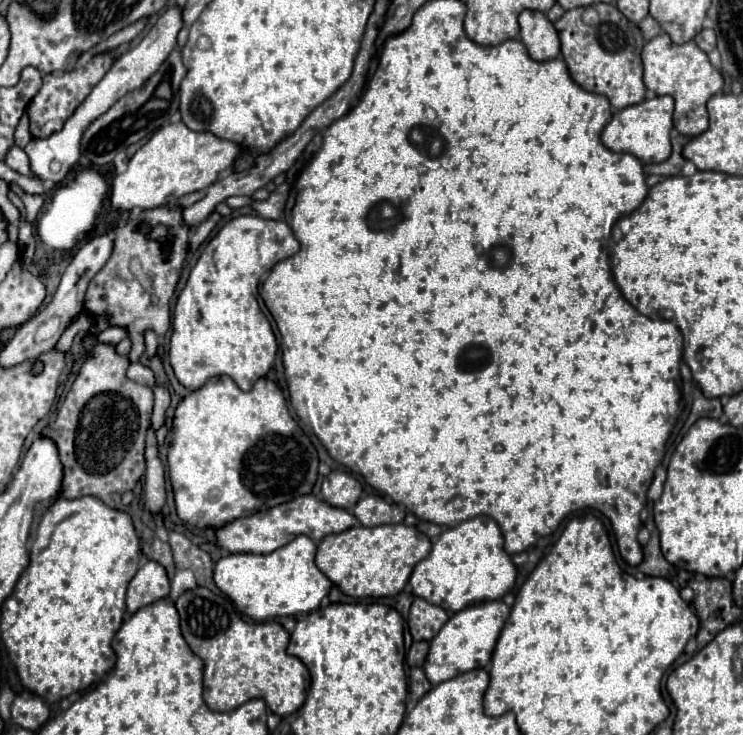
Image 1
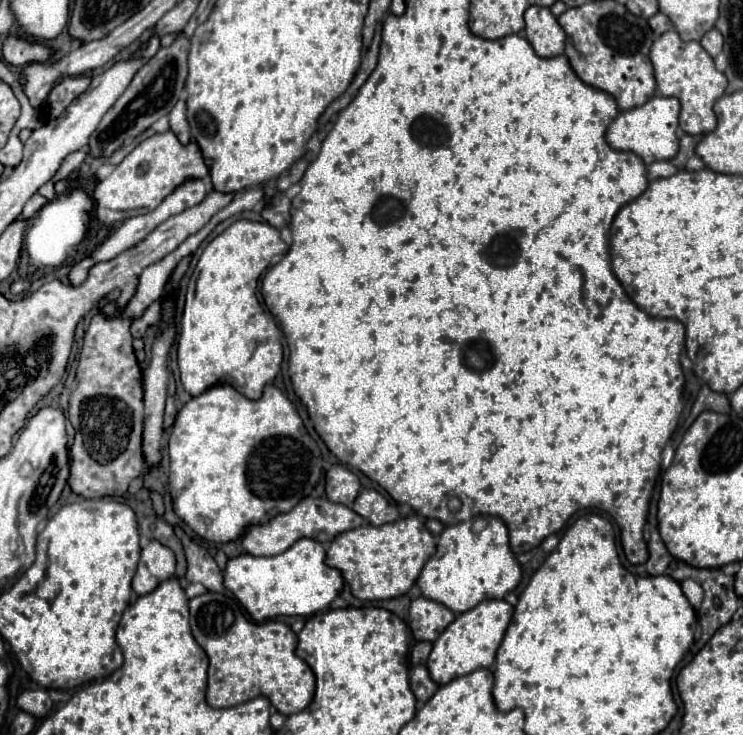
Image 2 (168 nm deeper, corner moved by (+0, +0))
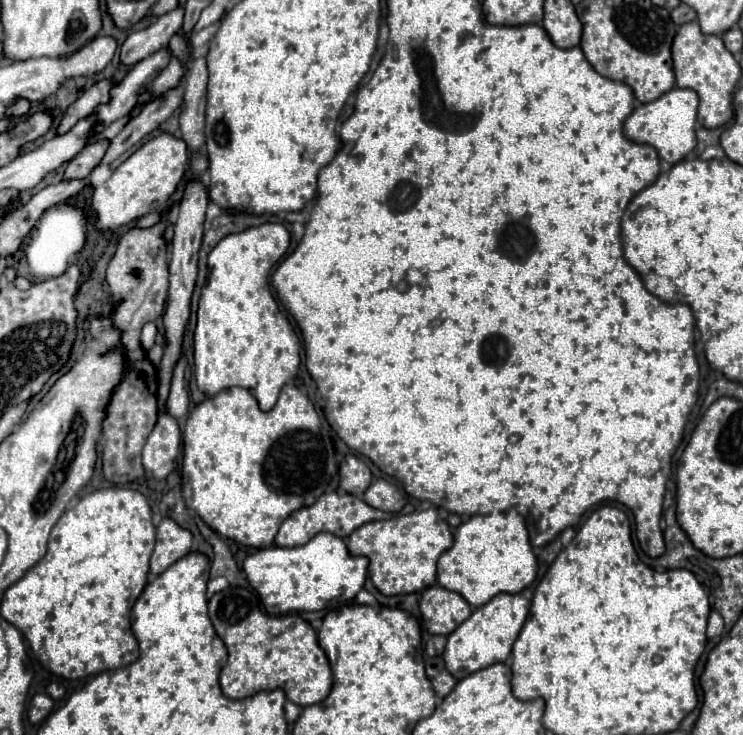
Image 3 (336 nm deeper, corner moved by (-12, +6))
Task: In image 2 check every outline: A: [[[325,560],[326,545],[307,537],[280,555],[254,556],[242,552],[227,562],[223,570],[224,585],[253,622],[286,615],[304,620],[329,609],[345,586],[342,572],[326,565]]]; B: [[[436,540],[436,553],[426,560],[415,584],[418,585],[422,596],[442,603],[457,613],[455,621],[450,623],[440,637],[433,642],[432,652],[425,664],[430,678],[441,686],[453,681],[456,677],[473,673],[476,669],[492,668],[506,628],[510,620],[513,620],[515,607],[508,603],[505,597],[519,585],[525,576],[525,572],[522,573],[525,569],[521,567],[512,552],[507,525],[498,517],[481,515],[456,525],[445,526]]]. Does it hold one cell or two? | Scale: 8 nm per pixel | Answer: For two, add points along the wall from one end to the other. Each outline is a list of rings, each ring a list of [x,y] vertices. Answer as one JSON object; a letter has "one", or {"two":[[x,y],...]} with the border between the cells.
{"A":"one","B":{"two":[[504,599],[485,598],[472,608],[457,614]]}}

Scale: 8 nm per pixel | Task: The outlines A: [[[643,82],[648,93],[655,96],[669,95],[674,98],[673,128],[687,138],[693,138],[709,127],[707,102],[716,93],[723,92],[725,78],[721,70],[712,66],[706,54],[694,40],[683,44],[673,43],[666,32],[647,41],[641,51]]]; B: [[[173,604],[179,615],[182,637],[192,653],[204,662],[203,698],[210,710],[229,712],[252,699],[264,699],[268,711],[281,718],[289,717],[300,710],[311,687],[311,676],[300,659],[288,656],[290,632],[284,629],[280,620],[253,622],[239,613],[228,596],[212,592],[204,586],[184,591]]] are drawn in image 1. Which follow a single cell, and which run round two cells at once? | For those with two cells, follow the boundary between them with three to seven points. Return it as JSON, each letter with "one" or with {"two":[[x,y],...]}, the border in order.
{"A":"one","B":"one"}

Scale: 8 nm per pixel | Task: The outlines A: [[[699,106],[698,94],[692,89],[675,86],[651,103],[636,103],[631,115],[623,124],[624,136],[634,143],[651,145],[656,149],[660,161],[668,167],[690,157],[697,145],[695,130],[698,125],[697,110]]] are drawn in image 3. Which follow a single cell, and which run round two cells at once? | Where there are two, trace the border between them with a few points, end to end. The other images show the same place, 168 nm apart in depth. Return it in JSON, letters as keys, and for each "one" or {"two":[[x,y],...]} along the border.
{"A":"one"}

